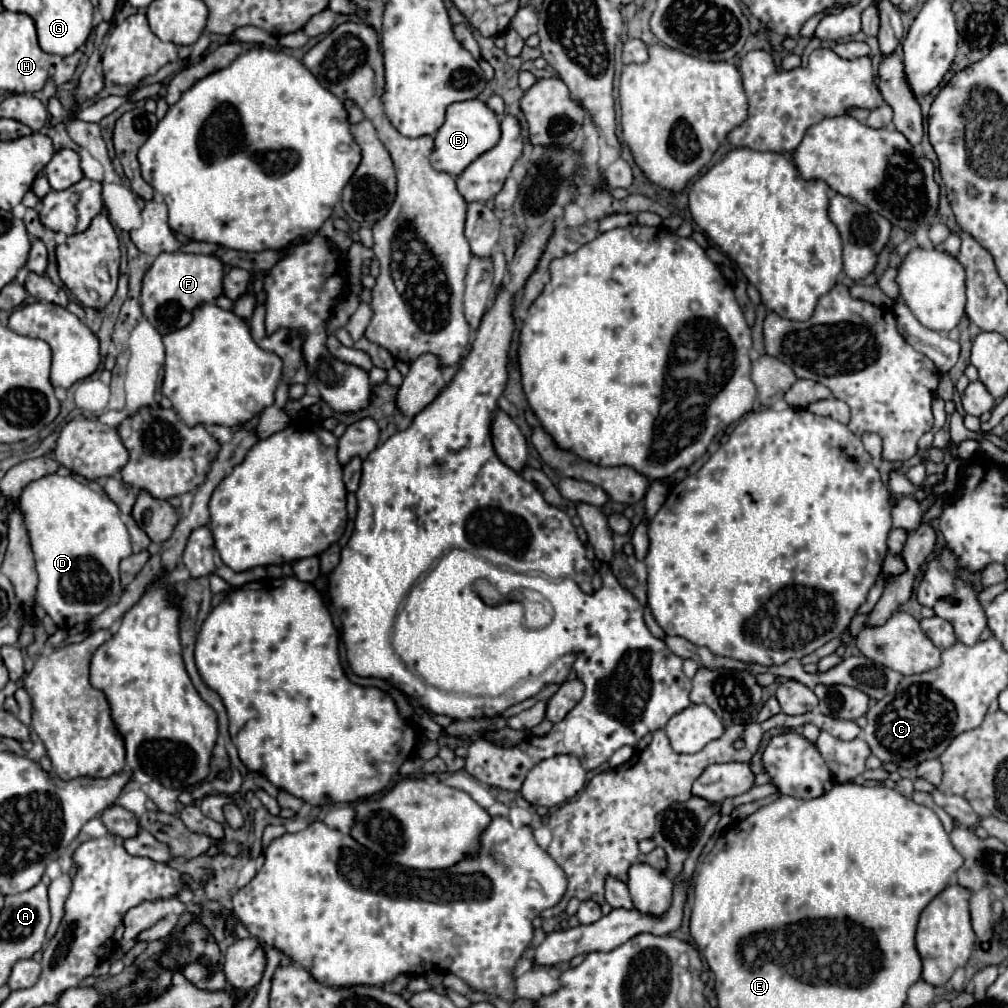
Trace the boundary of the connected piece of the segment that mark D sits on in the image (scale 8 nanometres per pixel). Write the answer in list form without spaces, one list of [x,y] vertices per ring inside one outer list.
[[[52,473],[22,489],[18,511],[22,511],[36,559],[36,603],[60,629],[86,623],[118,601],[118,565],[132,553],[132,545],[114,501],[72,477]]]

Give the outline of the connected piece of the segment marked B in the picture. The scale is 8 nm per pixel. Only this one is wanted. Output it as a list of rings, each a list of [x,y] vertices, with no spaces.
[[[470,99],[470,101],[460,101],[452,103],[446,109],[446,121],[438,129],[434,137],[434,149],[430,155],[430,163],[436,171],[450,173],[458,177],[476,157],[492,149],[500,139],[500,121],[492,109],[486,107],[484,101],[480,99]]]

